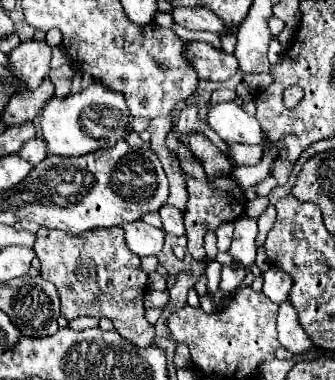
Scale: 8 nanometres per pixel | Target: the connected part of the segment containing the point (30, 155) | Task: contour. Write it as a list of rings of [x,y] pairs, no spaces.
[[[34,137],[34,139],[26,141],[26,143],[22,143],[22,147],[18,151],[18,157],[22,157],[24,161],[28,161],[30,165],[38,165],[46,157],[44,141],[40,137]]]

